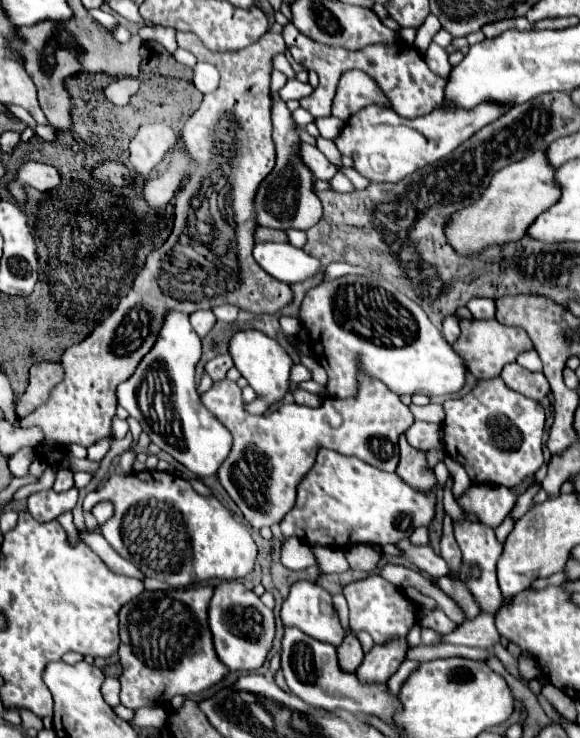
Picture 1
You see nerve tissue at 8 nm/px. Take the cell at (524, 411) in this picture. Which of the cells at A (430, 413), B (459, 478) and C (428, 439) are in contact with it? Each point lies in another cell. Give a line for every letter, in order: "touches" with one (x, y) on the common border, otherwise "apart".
A: touches (444, 412)
B: touches (461, 464)
C: touches (442, 437)

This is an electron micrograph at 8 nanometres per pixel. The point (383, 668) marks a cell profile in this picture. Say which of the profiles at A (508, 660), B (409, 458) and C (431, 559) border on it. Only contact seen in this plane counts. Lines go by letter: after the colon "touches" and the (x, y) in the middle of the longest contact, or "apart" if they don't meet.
A: apart
B: apart
C: apart

